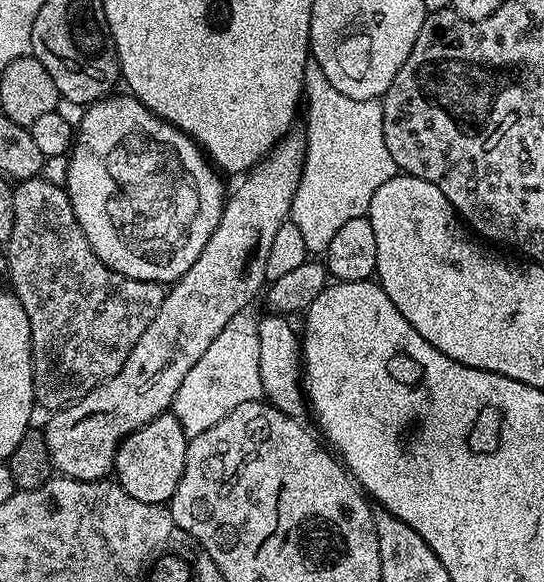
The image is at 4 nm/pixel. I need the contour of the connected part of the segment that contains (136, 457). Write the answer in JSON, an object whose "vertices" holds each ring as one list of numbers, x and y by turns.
{"vertices":[[169,411,162,413,122,441,115,462,117,484,123,491,127,491,127,495,131,495,131,499,139,499,139,503,165,505,172,501,183,475,186,444,187,435,179,418]]}

